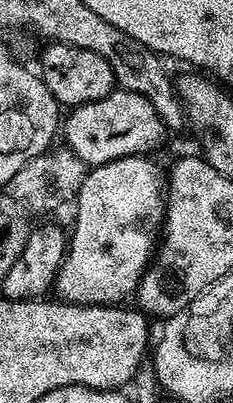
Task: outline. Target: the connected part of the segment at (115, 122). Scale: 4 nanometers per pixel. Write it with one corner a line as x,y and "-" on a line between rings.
116,89
110,95
101,97
97,101
83,103
68,115
71,116
68,119
66,116
61,123
62,138
67,138
66,146
81,158
88,168
100,167
109,161
130,155
147,155
162,141
163,133
165,133
165,126
157,109
153,109
153,105
149,105
149,101
144,95
122,89

